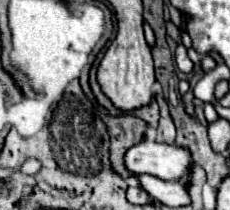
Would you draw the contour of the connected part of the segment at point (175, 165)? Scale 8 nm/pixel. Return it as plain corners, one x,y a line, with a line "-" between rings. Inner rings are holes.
140,141
124,153
126,169
132,175
154,175
158,179
186,179
192,157
184,147
156,141

